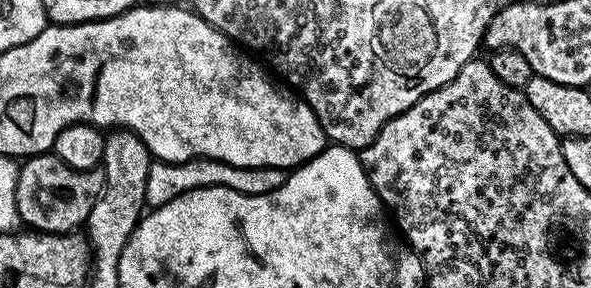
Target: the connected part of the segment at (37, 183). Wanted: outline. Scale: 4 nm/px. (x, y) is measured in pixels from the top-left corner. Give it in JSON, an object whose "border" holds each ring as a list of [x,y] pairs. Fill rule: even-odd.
{"border":[[[54,154],[27,157],[20,164],[16,201],[20,219],[29,229],[41,234],[67,234],[79,229],[87,221],[94,202],[104,189],[103,167],[74,170]],[[80,224],[80,225],[79,225]]]}

